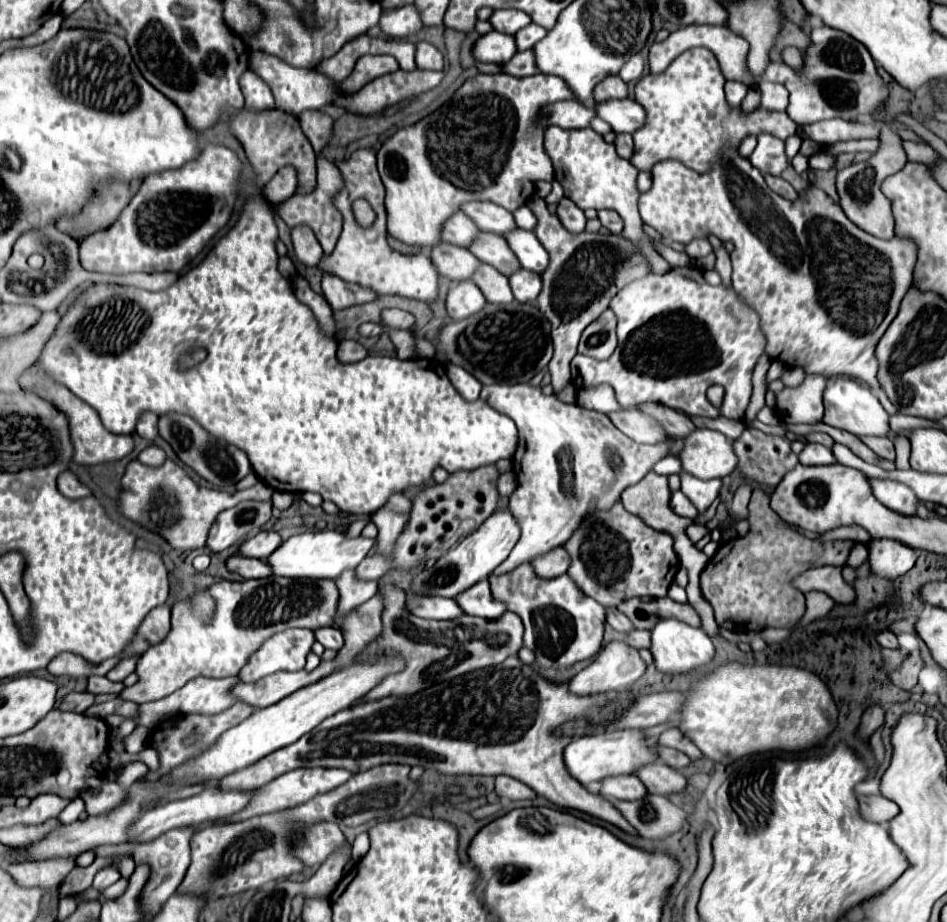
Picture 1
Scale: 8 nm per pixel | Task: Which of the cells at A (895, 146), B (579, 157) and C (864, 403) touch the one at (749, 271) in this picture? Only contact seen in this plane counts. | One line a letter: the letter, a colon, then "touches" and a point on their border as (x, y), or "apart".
A: touches (860, 227)
B: touches (639, 210)
C: touches (866, 384)

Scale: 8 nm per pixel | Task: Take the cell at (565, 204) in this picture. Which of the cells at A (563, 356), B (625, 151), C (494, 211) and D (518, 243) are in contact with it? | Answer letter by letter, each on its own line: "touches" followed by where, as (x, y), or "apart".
A: touches (564, 225)
B: apart
C: apart
D: apart

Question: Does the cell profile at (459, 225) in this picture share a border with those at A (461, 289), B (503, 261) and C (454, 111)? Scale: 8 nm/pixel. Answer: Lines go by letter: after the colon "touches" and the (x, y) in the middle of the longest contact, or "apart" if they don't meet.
A: apart
B: touches (475, 239)
C: touches (445, 222)

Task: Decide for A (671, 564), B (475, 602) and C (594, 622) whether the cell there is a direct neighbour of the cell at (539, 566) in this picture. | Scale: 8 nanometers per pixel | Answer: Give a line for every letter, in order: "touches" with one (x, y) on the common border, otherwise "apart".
A: touches (568, 556)
B: apart
C: touches (542, 577)

